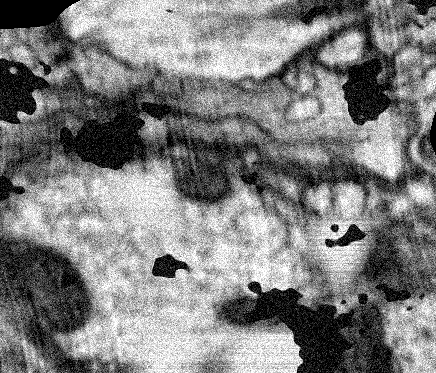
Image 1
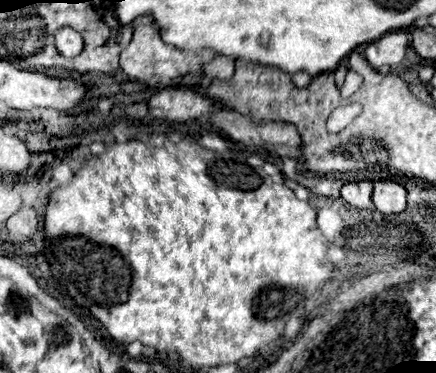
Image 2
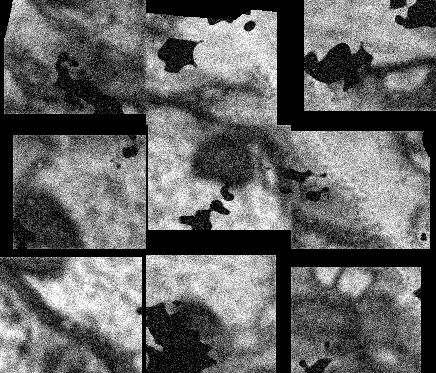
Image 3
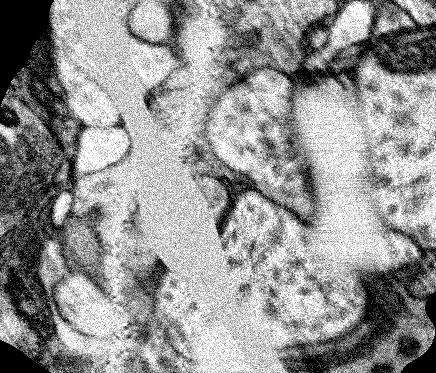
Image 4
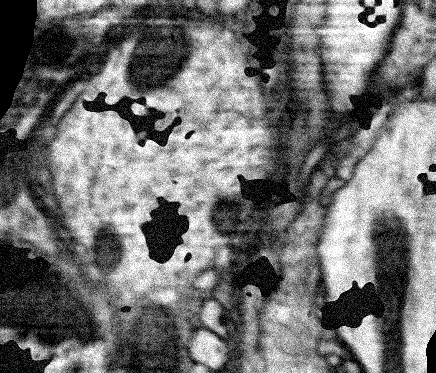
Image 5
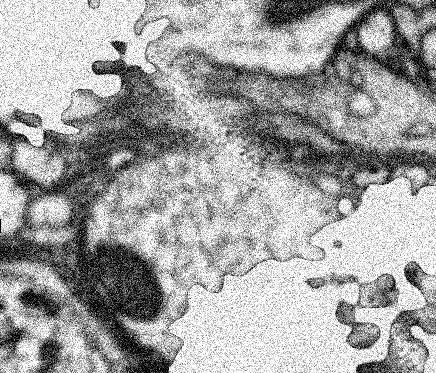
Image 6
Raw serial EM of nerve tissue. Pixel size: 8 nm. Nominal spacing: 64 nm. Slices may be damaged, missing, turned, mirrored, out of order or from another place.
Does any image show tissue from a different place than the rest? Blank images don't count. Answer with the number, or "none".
4

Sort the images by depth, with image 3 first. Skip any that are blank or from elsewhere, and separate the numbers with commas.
3, 2, 1, 6, 5

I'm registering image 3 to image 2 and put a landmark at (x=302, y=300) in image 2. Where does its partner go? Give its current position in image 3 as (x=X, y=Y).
(x=229, y=338)

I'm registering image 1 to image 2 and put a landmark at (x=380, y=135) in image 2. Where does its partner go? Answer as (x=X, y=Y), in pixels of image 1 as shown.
(x=344, y=130)

